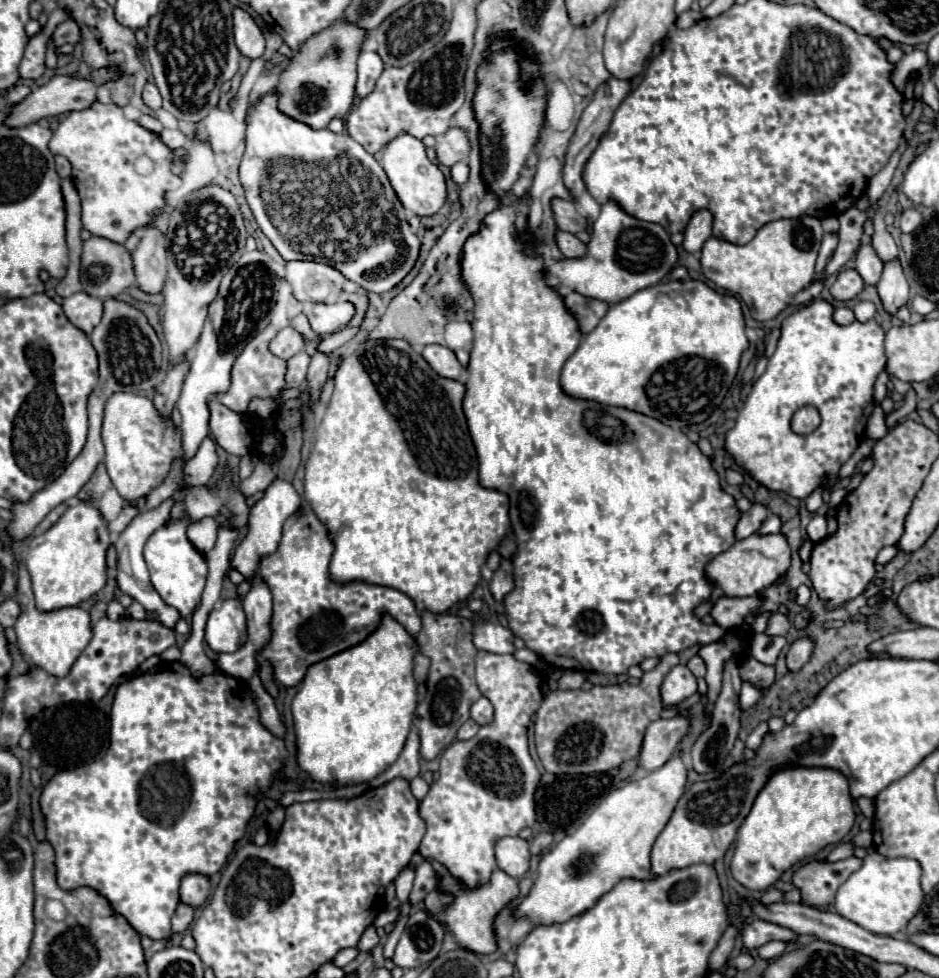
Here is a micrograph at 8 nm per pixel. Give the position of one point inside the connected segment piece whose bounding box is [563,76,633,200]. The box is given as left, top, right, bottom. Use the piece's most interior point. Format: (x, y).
(596, 117)

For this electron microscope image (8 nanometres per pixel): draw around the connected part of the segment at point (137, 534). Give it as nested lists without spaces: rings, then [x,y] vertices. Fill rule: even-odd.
[[[179,482],[179,486],[175,488],[175,492],[173,492],[171,498],[163,500],[163,502],[161,502],[157,508],[153,508],[153,510],[141,510],[141,512],[131,520],[131,524],[119,534],[119,538],[117,538],[117,542],[115,542],[115,550],[117,550],[117,586],[119,586],[119,590],[121,590],[123,594],[131,596],[135,602],[139,602],[147,612],[157,614],[155,620],[161,622],[161,624],[165,624],[165,626],[171,628],[171,630],[175,630],[177,622],[181,620],[181,614],[177,612],[177,608],[169,608],[169,606],[161,600],[161,596],[157,596],[157,590],[153,588],[153,584],[151,584],[151,580],[149,580],[147,564],[145,564],[145,560],[143,560],[143,546],[145,546],[145,542],[149,540],[149,536],[167,522],[173,504],[175,504],[177,500],[181,500],[187,490],[189,490],[189,486],[187,486],[185,482]]]

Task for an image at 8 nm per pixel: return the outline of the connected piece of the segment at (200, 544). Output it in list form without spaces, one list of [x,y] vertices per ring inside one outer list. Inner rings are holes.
[[[201,518],[189,524],[187,538],[195,544],[201,554],[207,554],[217,540],[217,524],[213,518]]]

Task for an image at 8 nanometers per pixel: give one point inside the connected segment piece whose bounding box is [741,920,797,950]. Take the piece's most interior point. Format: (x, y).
(759, 932)

